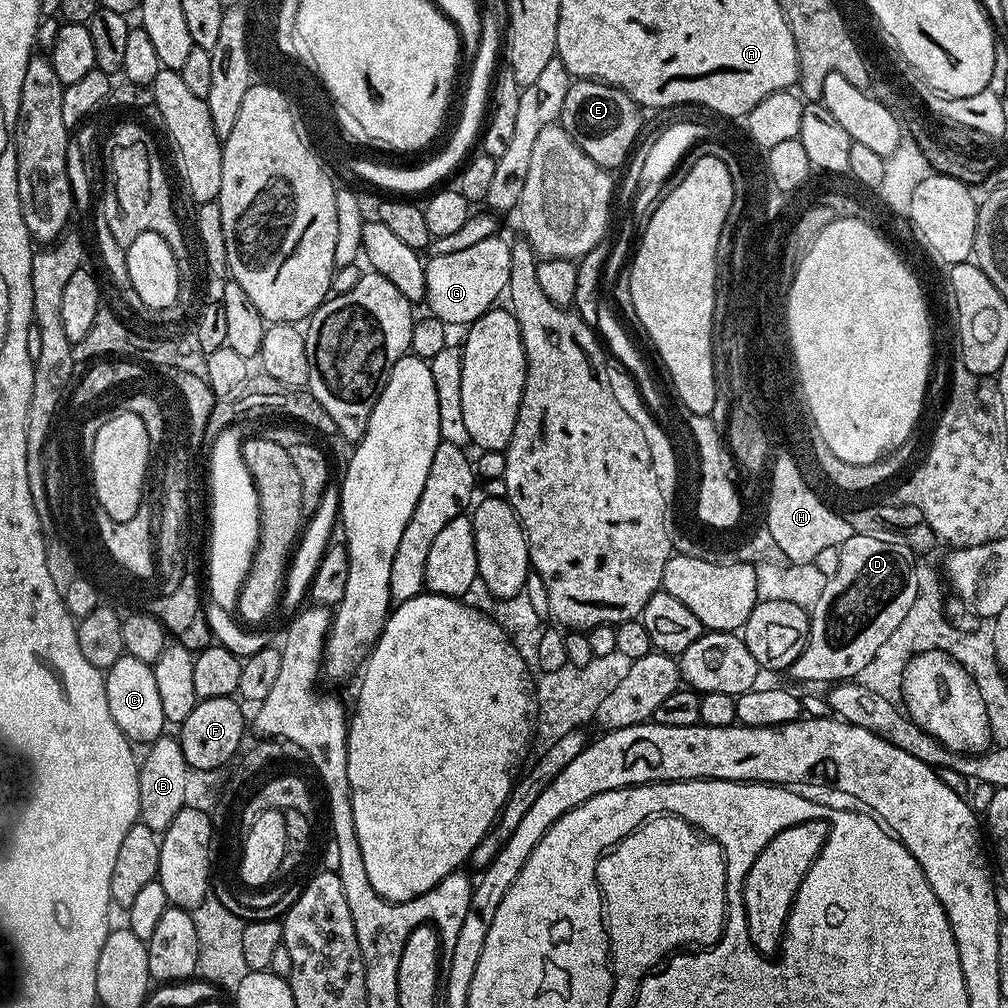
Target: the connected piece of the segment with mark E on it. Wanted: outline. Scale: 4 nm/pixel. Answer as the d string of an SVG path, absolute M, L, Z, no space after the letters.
M577 79L568 85L558 123L599 168L613 170L627 158L640 132L640 115L640 105L635 104L621 88L603 84L600 80Z

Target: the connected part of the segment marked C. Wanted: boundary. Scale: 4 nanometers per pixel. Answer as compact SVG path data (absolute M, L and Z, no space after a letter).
M127 654L120 656L118 662L114 662L114 666L107 669L104 685L110 714L118 730L122 730L122 734L133 745L147 746L159 736L165 735L166 721L162 714L162 698L158 694L158 685L154 682L152 665L138 662L138 658Z

